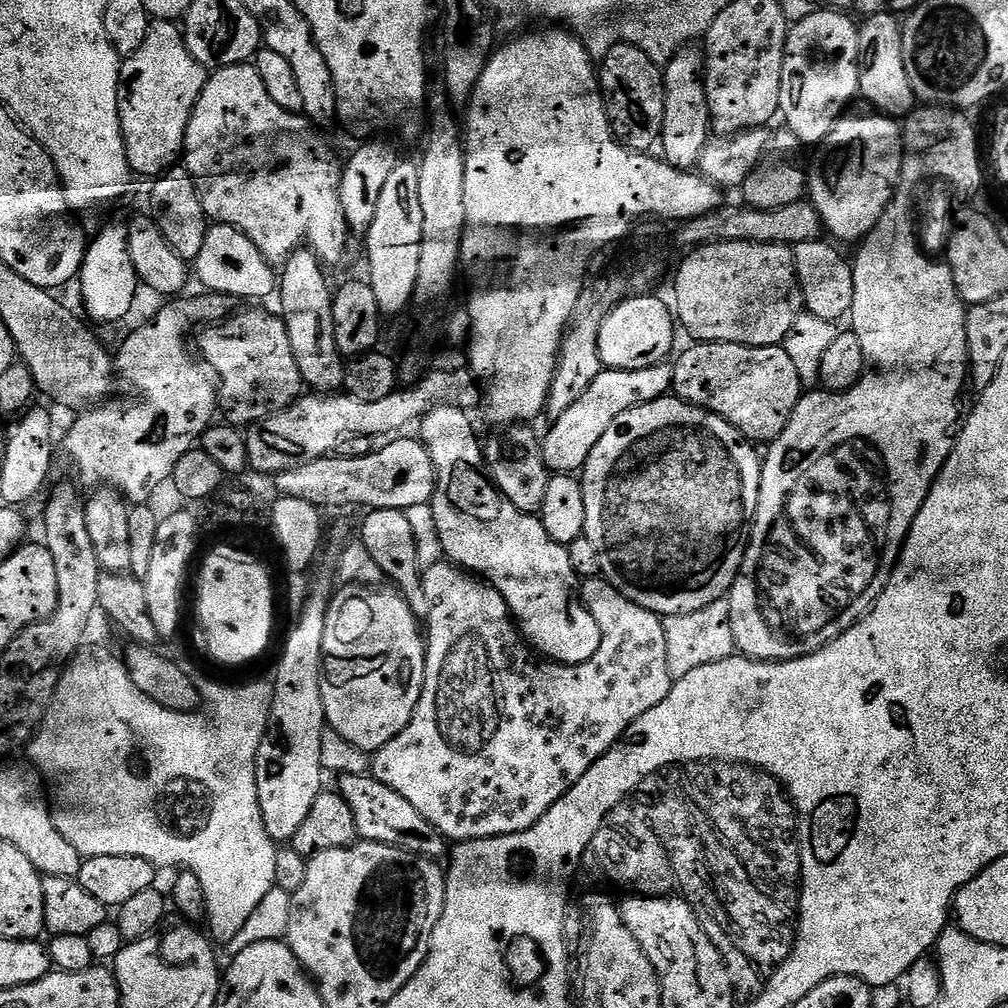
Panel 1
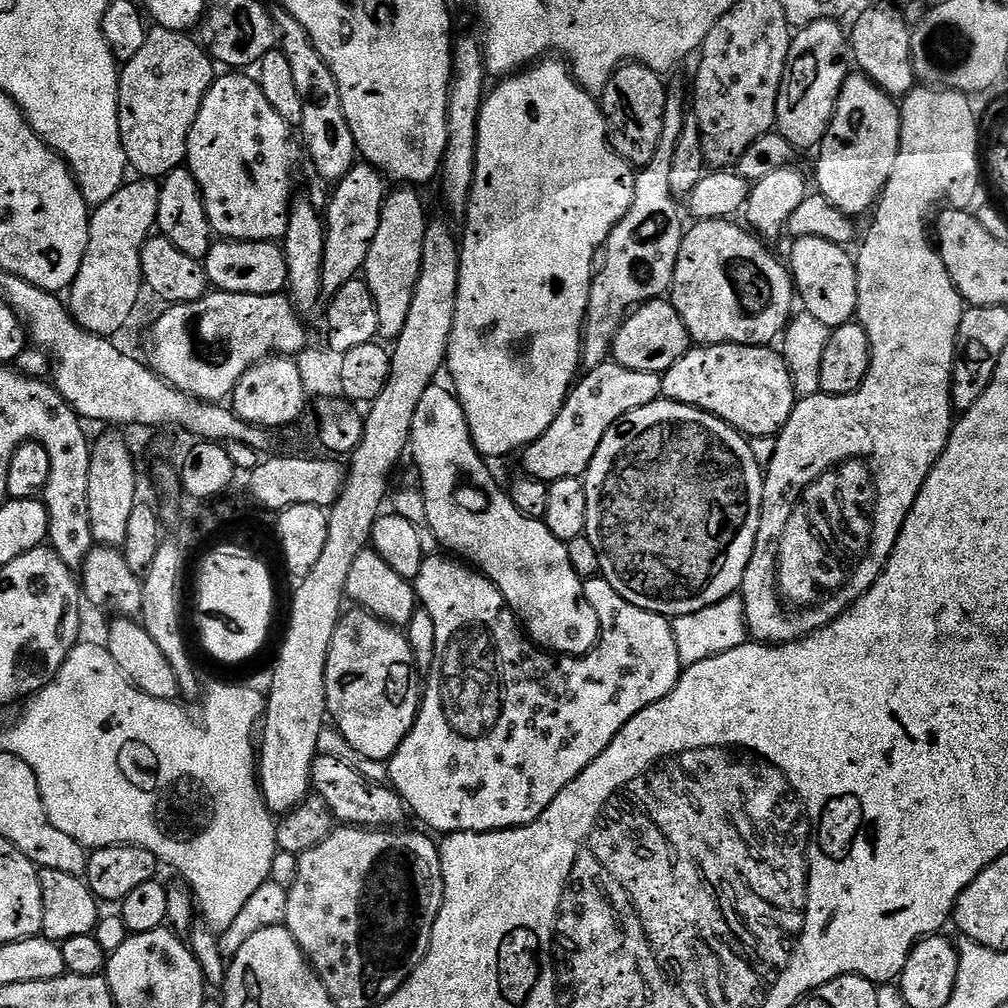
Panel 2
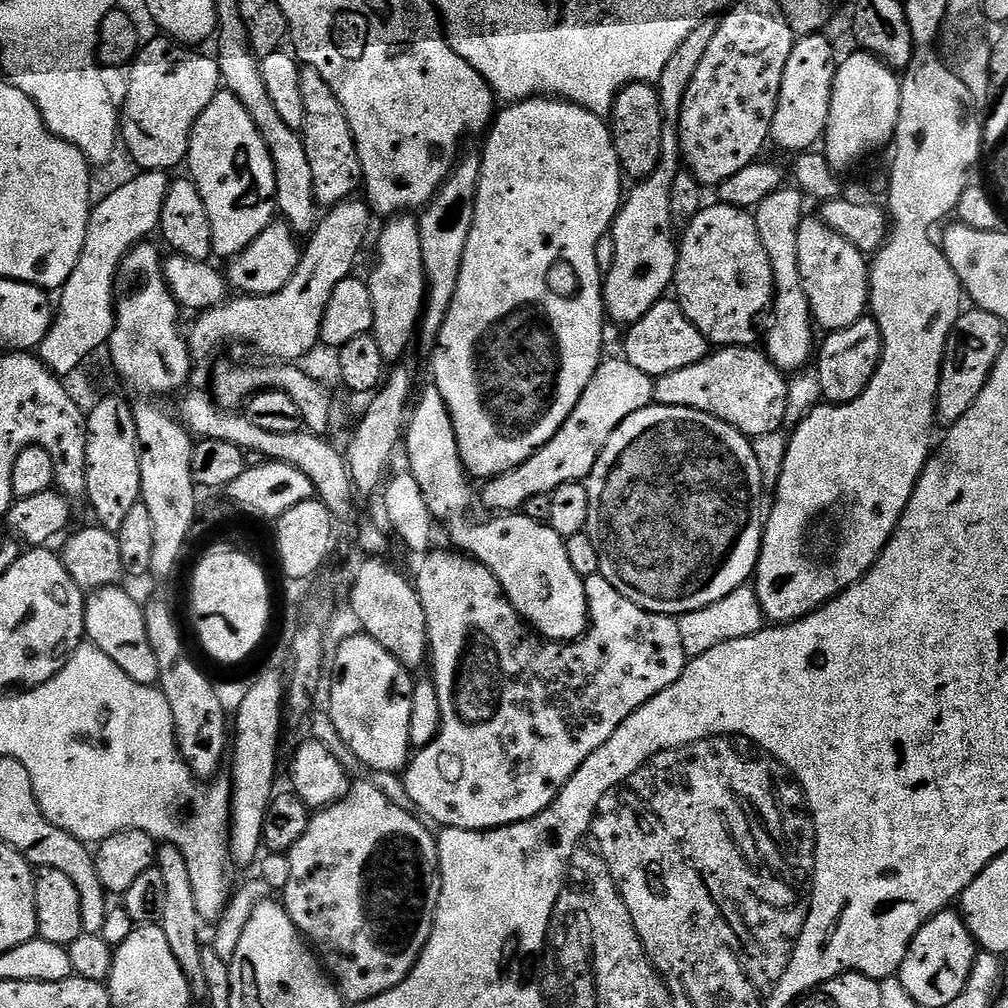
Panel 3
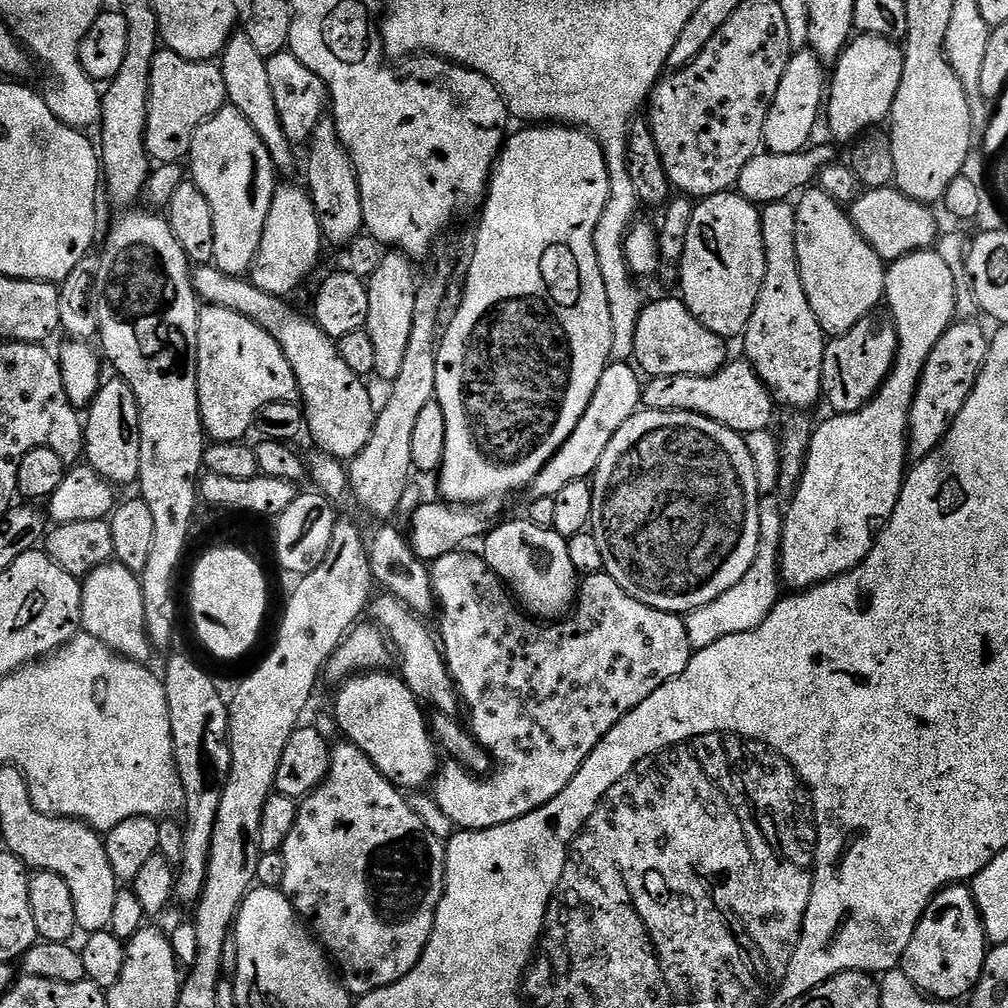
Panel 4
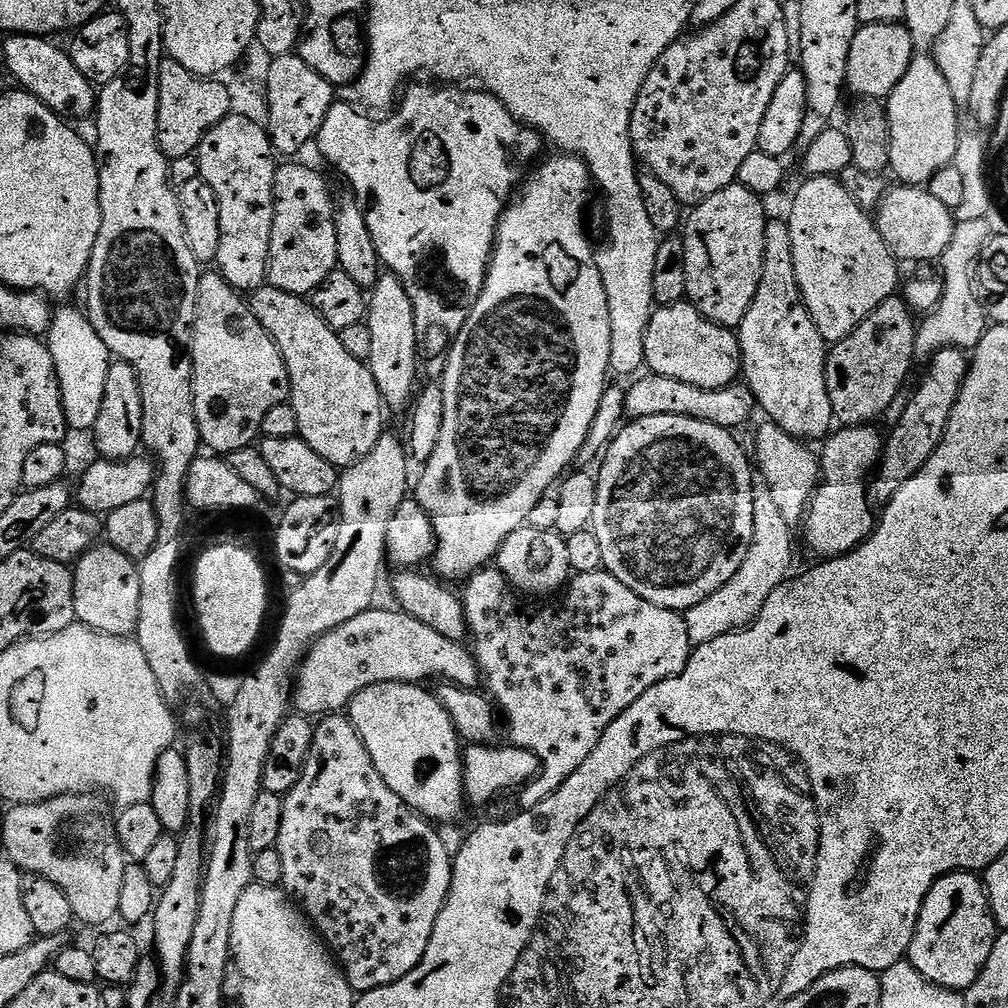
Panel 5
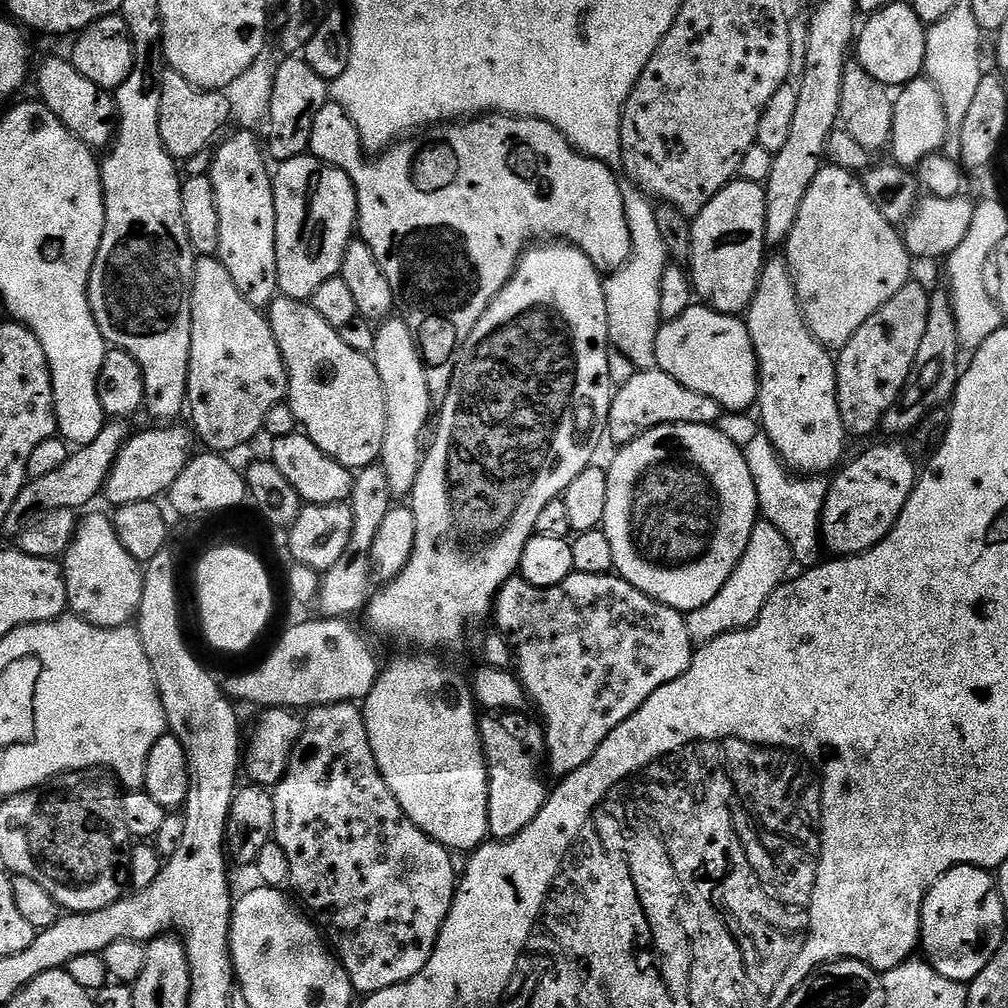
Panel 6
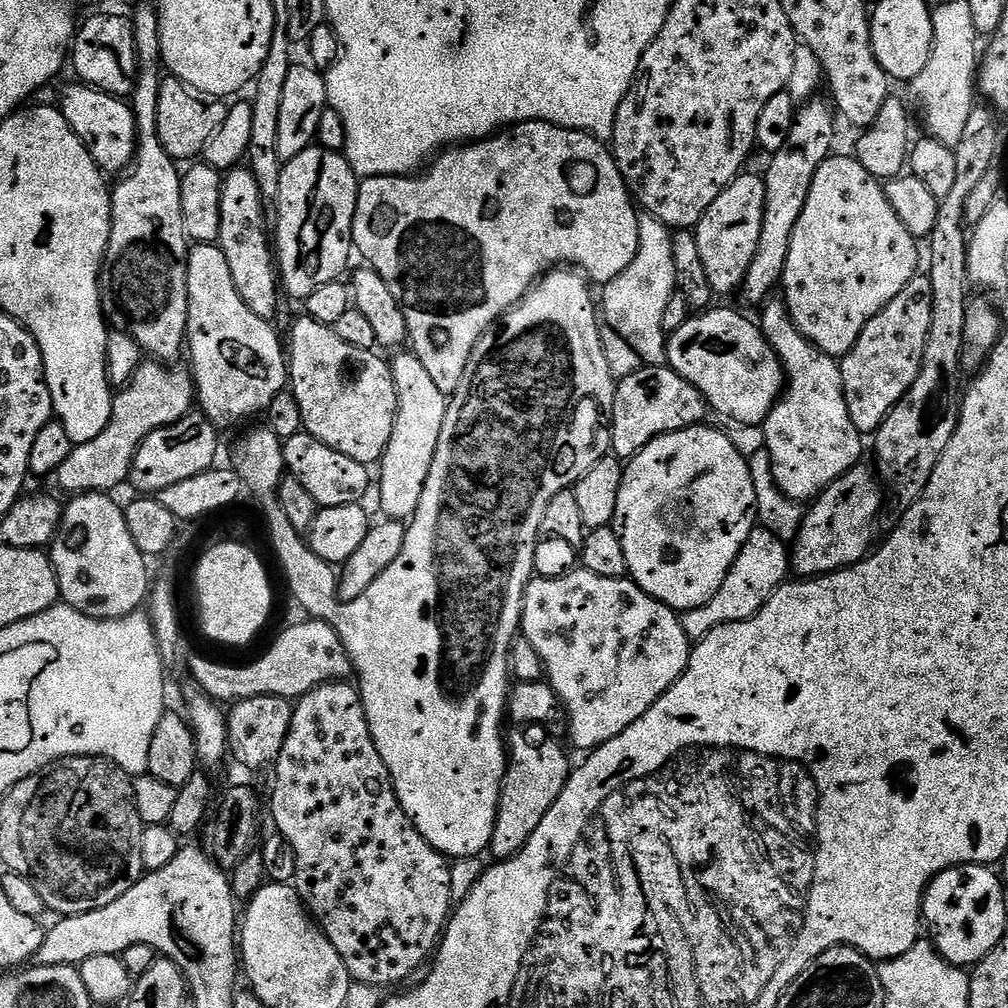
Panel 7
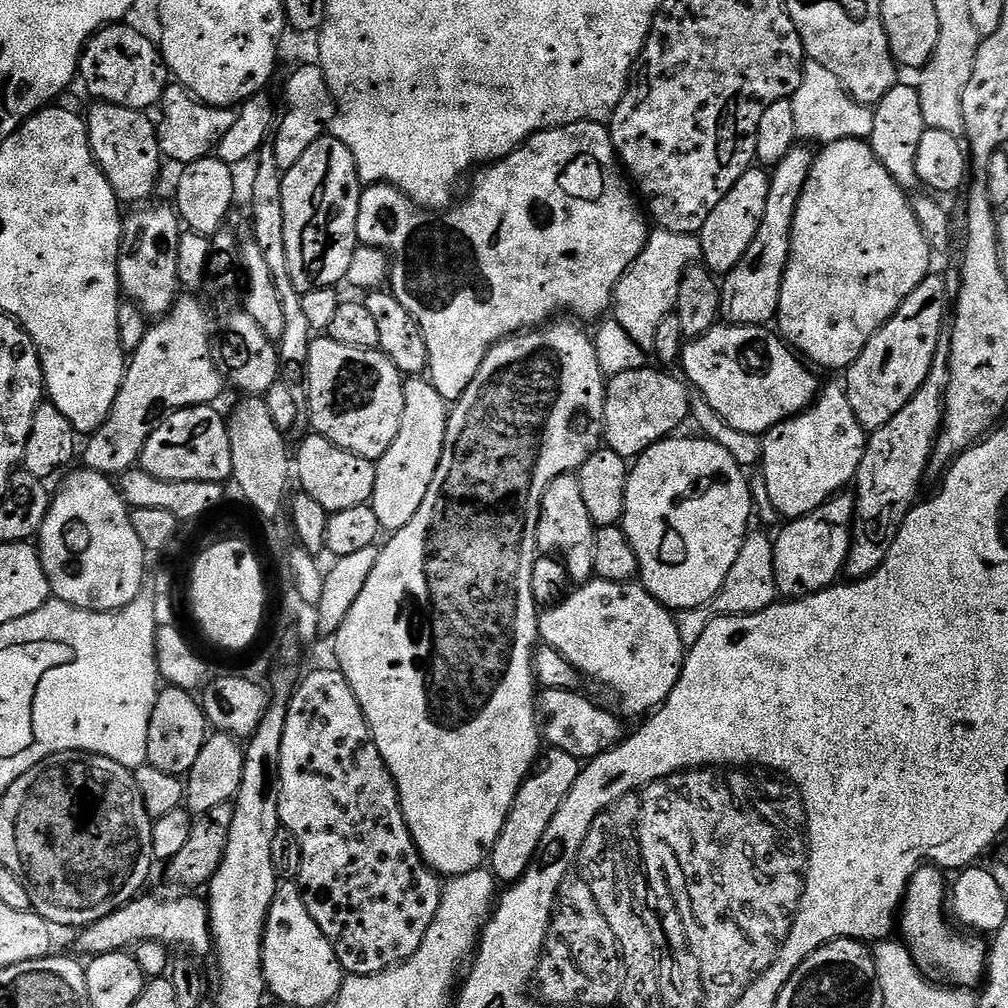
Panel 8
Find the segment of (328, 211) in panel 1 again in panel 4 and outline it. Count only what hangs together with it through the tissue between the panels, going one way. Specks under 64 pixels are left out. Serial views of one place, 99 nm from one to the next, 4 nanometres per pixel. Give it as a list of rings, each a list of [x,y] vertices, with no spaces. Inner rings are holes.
[[[226,106],[194,134],[191,160],[191,183],[206,194],[206,202],[214,210],[212,264],[227,276],[247,277],[258,254],[266,214],[270,214],[270,202],[278,187],[278,173],[270,154],[254,126],[242,118],[238,109]]]

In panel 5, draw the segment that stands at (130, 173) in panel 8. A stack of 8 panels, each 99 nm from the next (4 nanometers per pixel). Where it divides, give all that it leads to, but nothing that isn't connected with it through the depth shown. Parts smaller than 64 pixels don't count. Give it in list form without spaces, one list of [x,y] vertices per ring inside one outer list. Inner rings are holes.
[[[8,36],[5,41],[2,50],[4,62],[23,91],[39,98],[52,112],[62,116],[66,112],[84,116],[95,111],[97,91],[74,66],[71,55],[65,49],[63,51],[52,44],[53,41],[41,36]]]

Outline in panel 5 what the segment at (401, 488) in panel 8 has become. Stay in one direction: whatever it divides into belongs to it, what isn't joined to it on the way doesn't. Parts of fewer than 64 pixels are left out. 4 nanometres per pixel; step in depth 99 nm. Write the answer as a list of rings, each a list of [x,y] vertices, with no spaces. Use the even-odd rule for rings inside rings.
[[[384,274],[377,279],[370,292],[366,323],[370,330],[370,358],[366,363],[374,374],[374,382],[378,382],[380,395],[391,411],[393,408],[394,411],[400,412],[404,407],[405,411],[417,391],[418,353],[414,306],[410,306],[410,298],[396,276]]]

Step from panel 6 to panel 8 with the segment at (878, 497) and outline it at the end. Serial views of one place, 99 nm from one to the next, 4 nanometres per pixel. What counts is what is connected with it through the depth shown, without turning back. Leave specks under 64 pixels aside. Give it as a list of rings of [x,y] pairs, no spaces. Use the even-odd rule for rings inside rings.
[[[837,494],[808,516],[787,521],[780,533],[775,533],[774,578],[776,591],[784,598],[799,598],[830,588],[841,579],[844,563],[852,541],[852,516],[856,512],[856,497]]]

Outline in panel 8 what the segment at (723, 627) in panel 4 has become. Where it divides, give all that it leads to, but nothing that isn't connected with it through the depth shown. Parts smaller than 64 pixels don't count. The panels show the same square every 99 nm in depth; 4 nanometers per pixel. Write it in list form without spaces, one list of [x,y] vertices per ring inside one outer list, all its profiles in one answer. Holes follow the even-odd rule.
[[[756,530],[749,531],[747,538],[742,542],[742,550],[738,550],[738,559],[734,561],[734,566],[730,566],[730,574],[726,574],[726,582],[722,582],[722,590],[718,590],[710,607],[686,608],[675,613],[676,625],[685,649],[692,648],[694,642],[702,638],[706,626],[714,618],[714,613],[725,616],[749,616],[777,603],[772,542],[771,535],[767,536],[766,533],[756,532]]]

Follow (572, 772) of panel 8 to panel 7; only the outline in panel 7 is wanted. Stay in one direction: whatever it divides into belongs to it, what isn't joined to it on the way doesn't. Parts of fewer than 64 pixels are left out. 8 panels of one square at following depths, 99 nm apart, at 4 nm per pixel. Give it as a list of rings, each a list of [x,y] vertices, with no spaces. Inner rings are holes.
[[[541,724],[516,726],[507,733],[508,770],[500,787],[500,801],[494,822],[494,834],[488,843],[493,861],[510,860],[526,846],[530,834],[538,830],[542,818],[550,814],[550,806],[558,802],[558,794],[572,775],[573,761],[568,761],[561,741]]]

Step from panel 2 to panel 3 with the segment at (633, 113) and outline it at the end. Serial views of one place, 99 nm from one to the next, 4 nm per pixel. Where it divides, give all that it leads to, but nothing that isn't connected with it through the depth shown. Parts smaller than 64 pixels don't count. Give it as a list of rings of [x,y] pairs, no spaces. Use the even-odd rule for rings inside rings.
[[[628,84],[622,89],[610,113],[610,127],[614,150],[620,159],[621,173],[629,181],[646,179],[660,161],[664,115],[660,109],[660,96],[650,84]]]

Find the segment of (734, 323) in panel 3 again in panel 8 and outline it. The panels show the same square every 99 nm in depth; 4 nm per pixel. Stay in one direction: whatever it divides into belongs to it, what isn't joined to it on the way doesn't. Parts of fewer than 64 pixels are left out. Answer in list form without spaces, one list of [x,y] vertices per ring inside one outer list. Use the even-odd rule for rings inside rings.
[[[753,166],[742,174],[742,178],[738,178],[738,182],[734,182],[730,194],[726,194],[726,198],[722,198],[722,202],[710,210],[710,218],[706,218],[698,234],[702,263],[709,272],[723,274],[738,266],[750,242],[754,242],[754,234],[758,234],[758,222],[762,222],[762,210],[766,210],[769,194],[769,173],[763,167]]]

